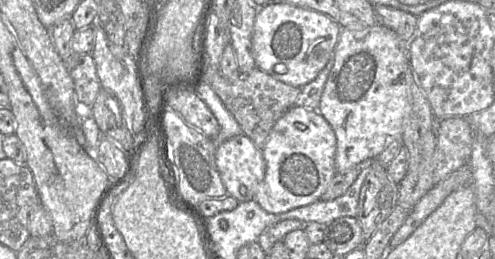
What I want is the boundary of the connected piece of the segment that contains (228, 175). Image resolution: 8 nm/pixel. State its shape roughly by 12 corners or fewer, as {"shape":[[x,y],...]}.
{"shape":[[246,135],[218,144],[227,194],[253,201],[265,176],[262,150]]}

